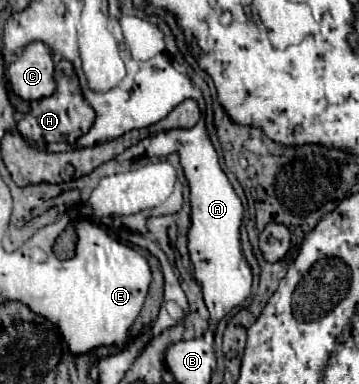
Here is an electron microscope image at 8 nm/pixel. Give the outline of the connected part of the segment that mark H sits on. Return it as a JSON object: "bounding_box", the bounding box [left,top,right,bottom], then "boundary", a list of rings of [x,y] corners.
{"bounding_box":[17,60,95,142],"boundary":[[[61,60],[55,66],[55,80],[57,80],[55,94],[35,102],[33,108],[17,124],[21,136],[29,142],[61,142],[71,132],[75,132],[75,136],[83,136],[95,122],[95,110],[89,108],[89,104],[83,100],[79,78],[75,74],[71,62]]]}

